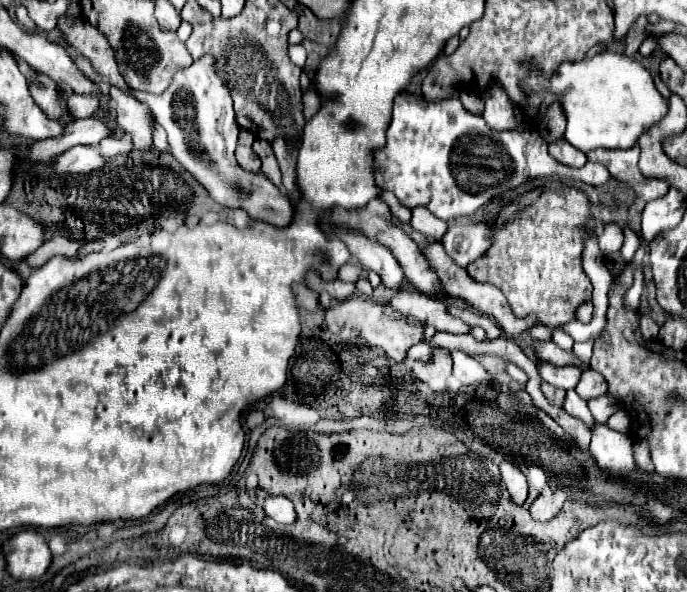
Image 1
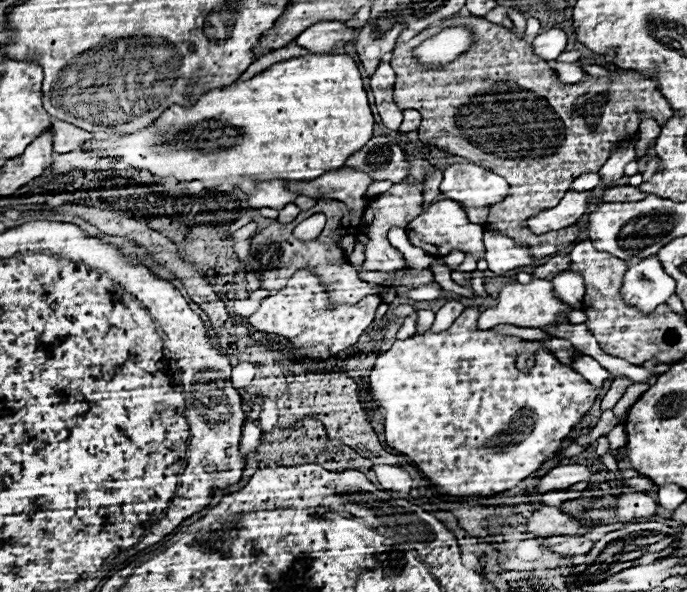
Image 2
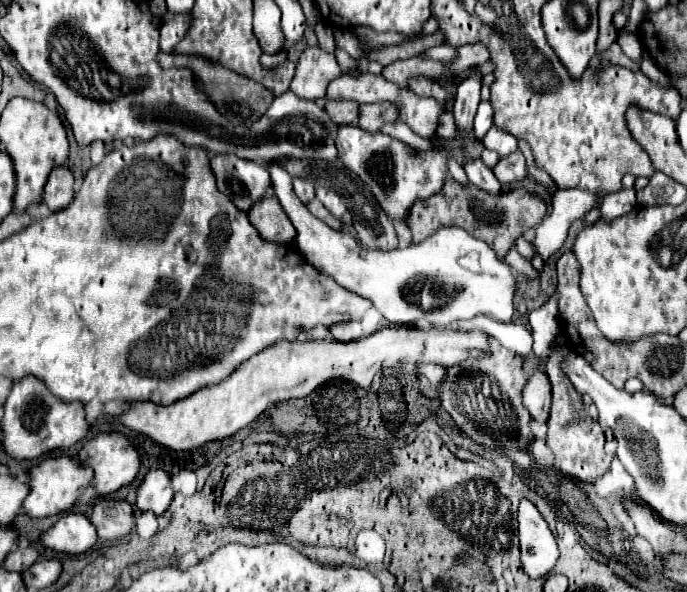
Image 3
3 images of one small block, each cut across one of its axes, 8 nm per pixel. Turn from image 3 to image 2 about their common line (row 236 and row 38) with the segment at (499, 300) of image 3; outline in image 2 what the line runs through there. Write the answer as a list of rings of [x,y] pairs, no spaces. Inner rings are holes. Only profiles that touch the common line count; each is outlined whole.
[[[322,20],[308,26],[298,38],[298,46],[308,48],[312,54],[332,54],[340,42],[354,40],[354,30],[338,20]],[[446,26],[432,38],[424,40],[414,48],[414,58],[428,70],[442,68],[444,64],[454,62],[474,44],[472,30],[464,26]]]

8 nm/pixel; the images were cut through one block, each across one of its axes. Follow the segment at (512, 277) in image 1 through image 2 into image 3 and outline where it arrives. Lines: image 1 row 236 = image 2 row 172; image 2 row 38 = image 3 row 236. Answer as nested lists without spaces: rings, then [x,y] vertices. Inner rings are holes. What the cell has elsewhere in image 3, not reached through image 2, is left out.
[[[448,178],[440,192],[436,192],[430,198],[416,200],[410,206],[410,212],[406,216],[406,226],[412,232],[412,242],[424,240],[442,226],[458,226],[468,234],[472,234],[474,238],[484,240],[490,248],[494,248],[496,256],[502,260],[508,254],[508,250],[514,246],[516,238],[524,236],[530,228],[536,228],[544,216],[546,216],[544,198],[540,198],[534,192],[528,192],[526,188],[514,188],[498,196],[490,196],[488,192],[482,192],[472,184],[464,186]]]

